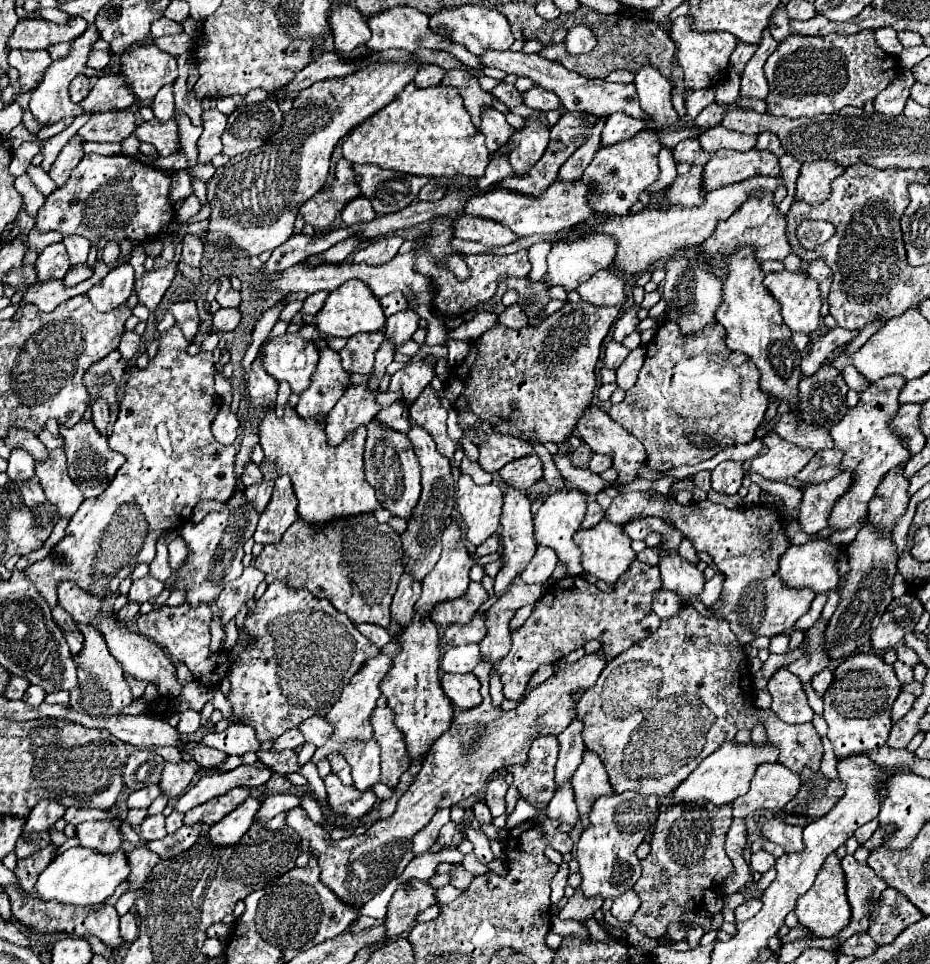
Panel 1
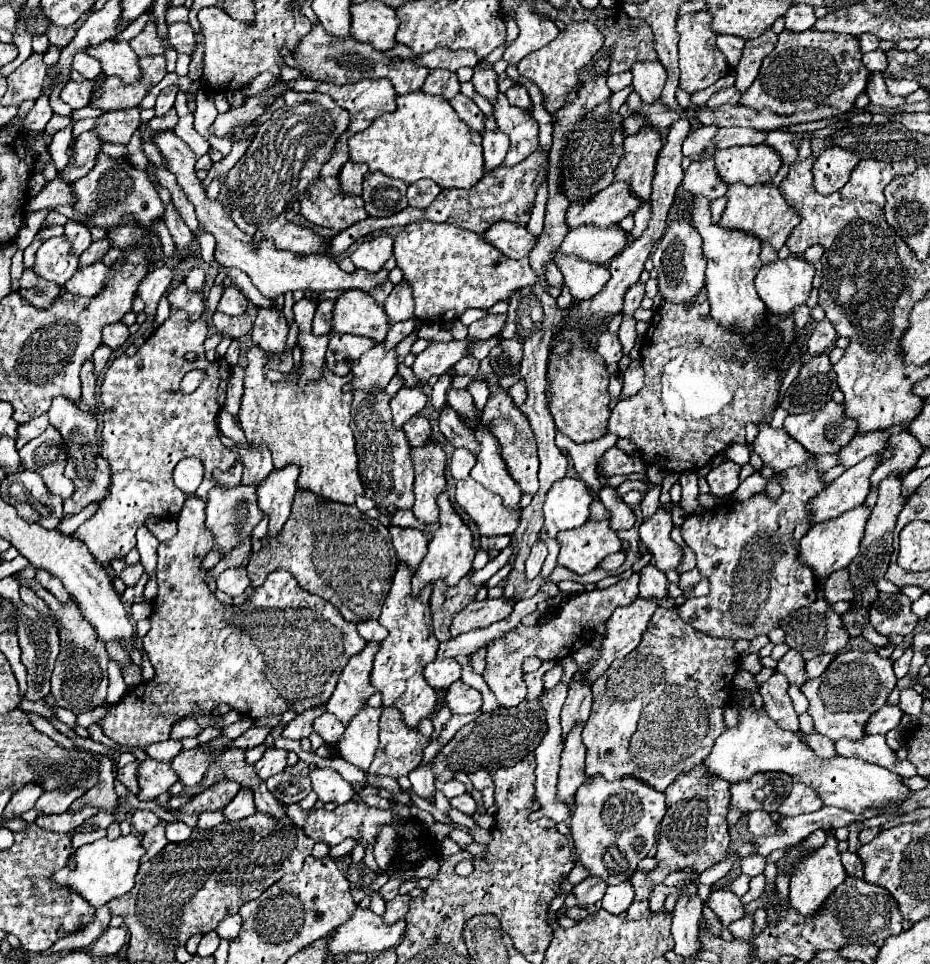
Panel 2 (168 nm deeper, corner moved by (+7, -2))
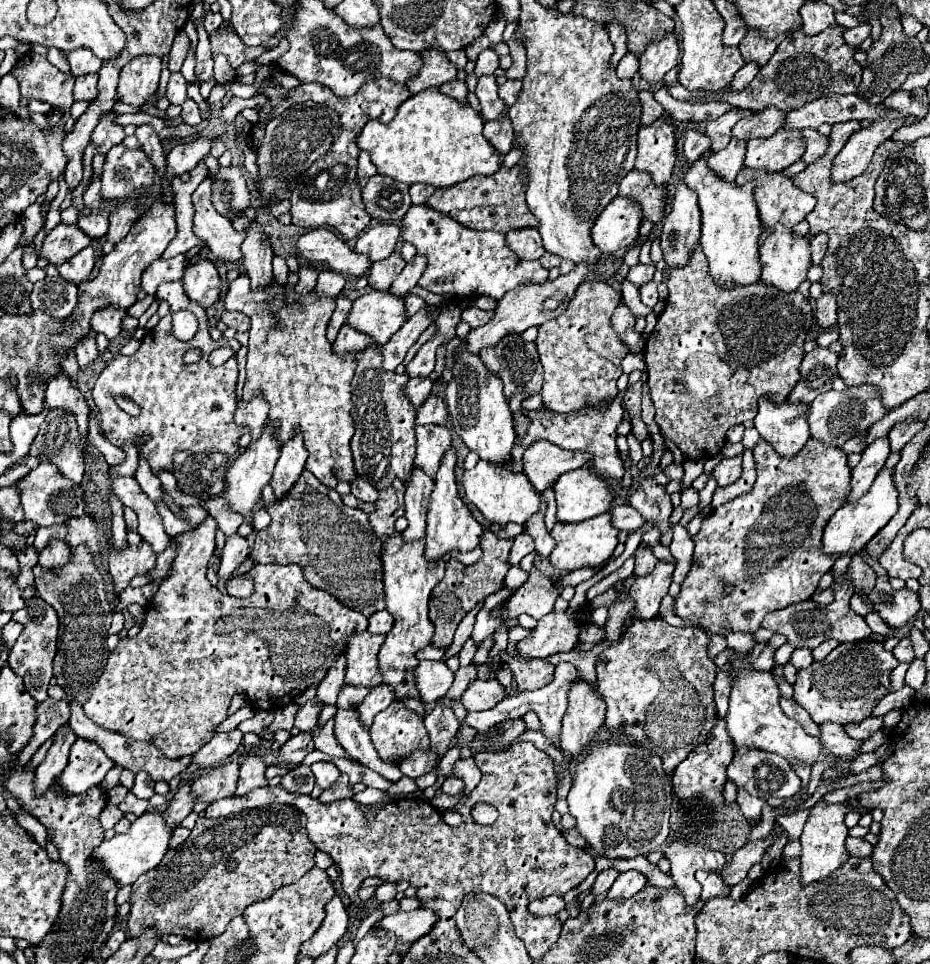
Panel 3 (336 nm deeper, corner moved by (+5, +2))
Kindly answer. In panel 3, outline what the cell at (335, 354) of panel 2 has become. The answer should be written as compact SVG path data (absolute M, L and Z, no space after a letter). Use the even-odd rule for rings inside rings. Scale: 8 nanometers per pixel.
M347 323L341 327L335 343L333 343L333 351L337 355L345 355L345 353L359 353L359 351L365 351L369 345L373 343L371 337L351 329Z

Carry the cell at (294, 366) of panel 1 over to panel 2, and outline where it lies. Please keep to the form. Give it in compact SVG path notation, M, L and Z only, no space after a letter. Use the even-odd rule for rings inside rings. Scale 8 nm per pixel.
M259 307L257 319L253 325L253 343L269 353L269 357L281 355L287 339L287 319L275 307Z

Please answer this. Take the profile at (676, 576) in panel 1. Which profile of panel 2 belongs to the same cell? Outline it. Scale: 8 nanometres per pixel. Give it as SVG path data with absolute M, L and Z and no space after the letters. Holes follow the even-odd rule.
M659 505L655 515L651 519L645 519L639 527L639 537L645 543L645 547L651 549L653 561L661 571L677 569L683 557L681 547L669 537L671 529L673 529L671 513L663 505Z

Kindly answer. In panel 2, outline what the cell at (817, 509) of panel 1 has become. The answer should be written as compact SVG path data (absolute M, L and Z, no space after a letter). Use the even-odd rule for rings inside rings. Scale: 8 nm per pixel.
M881 453L869 455L855 467L849 467L841 477L837 477L833 483L829 483L827 489L821 491L809 503L815 523L839 517L845 511L855 509L857 505L861 505L867 499L867 495L871 491L869 477L875 471L875 467L879 465L879 461L877 461L879 455Z

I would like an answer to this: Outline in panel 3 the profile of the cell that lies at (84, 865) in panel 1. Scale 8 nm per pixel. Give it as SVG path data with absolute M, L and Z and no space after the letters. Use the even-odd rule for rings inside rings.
M147 811L131 825L131 829L127 833L115 835L109 841L105 839L99 847L95 847L93 855L91 855L91 861L99 863L103 867L103 873L109 875L117 883L117 887L131 885L131 883L137 881L139 875L147 873L149 869L153 869L163 859L163 855L169 847L171 831L173 831L173 827L165 825L161 813Z

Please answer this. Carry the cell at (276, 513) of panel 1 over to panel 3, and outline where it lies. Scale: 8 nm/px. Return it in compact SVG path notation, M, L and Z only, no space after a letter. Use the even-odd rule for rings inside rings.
M293 437L287 445L281 447L281 457L277 459L271 487L277 499L283 499L295 481L299 479L303 465L307 461L307 451L303 449L303 437Z

